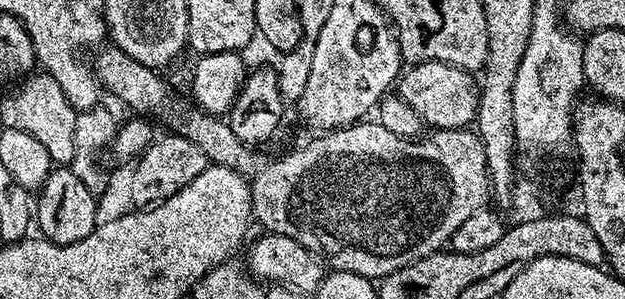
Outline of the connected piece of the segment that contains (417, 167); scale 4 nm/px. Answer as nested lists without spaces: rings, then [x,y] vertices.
[[[112,43],[102,44],[92,56],[93,55],[94,57],[91,57],[91,68],[93,73],[97,76],[98,85],[101,86],[102,90],[104,90],[108,96],[110,93],[111,96],[118,97],[127,108],[134,109],[134,111],[137,112],[134,114],[144,115],[149,119],[158,117],[158,119],[169,128],[166,130],[168,130],[170,134],[182,137],[183,139],[191,139],[191,143],[195,143],[195,147],[199,147],[199,151],[203,151],[203,155],[207,155],[207,159],[212,164],[236,169],[242,177],[248,180],[249,190],[253,196],[253,217],[256,218],[256,220],[261,220],[262,230],[278,233],[279,235],[287,235],[291,239],[303,243],[303,247],[307,247],[312,253],[316,253],[324,258],[336,272],[354,273],[355,275],[363,275],[370,279],[384,279],[388,277],[390,273],[407,267],[412,261],[418,261],[421,257],[431,255],[432,253],[438,252],[442,247],[448,246],[451,235],[455,235],[457,228],[459,228],[473,212],[486,208],[487,202],[490,200],[491,186],[489,184],[487,163],[485,162],[485,151],[481,146],[480,137],[477,136],[476,132],[470,131],[468,128],[433,129],[429,131],[429,134],[426,132],[424,135],[414,139],[395,135],[395,131],[387,131],[387,127],[383,127],[376,120],[365,119],[355,125],[347,125],[340,129],[322,132],[320,135],[317,135],[314,141],[309,141],[306,145],[301,145],[298,149],[293,149],[290,153],[283,154],[282,157],[273,157],[268,161],[263,154],[257,153],[261,151],[244,144],[236,137],[232,127],[229,126],[228,120],[226,120],[224,116],[208,113],[206,109],[202,109],[200,105],[189,99],[186,99],[185,102],[181,102],[180,99],[173,94],[172,87],[161,78],[162,74],[158,72],[158,70],[148,69],[143,63],[131,59],[131,55],[127,55],[123,52],[118,45]]]

